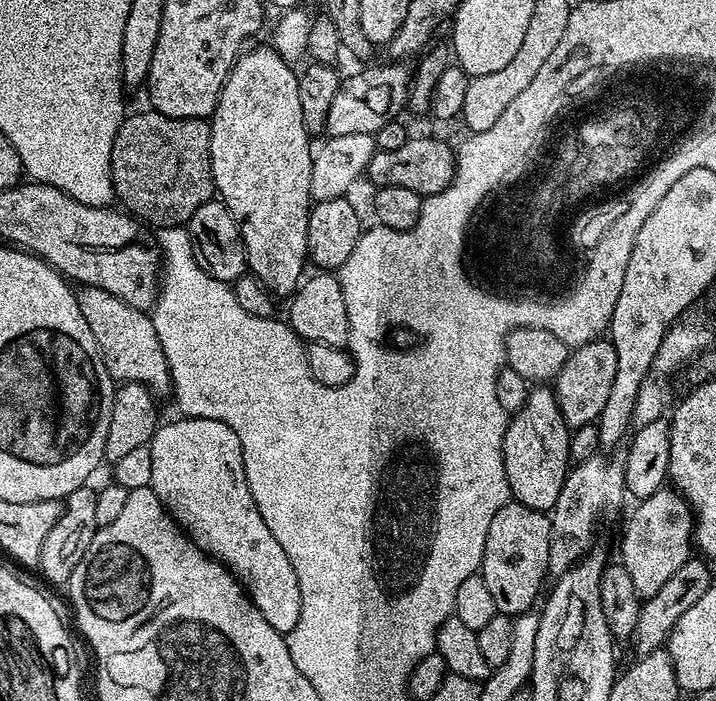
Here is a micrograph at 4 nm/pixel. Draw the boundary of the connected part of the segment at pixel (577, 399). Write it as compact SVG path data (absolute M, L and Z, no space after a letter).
M595 338L569 351L568 360L554 379L556 401L569 429L586 428L599 420L602 406L606 404L606 398L610 398L613 369L614 351L611 339Z

